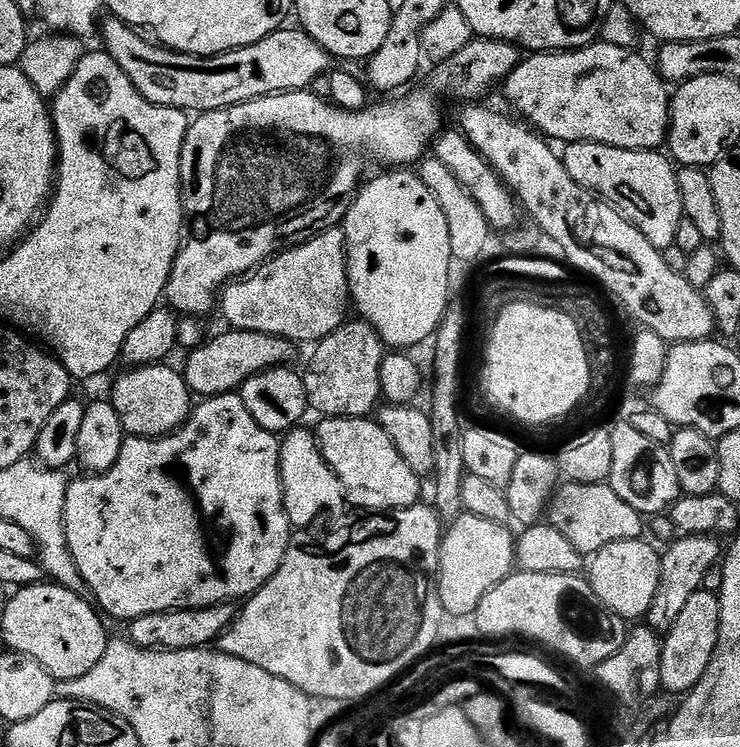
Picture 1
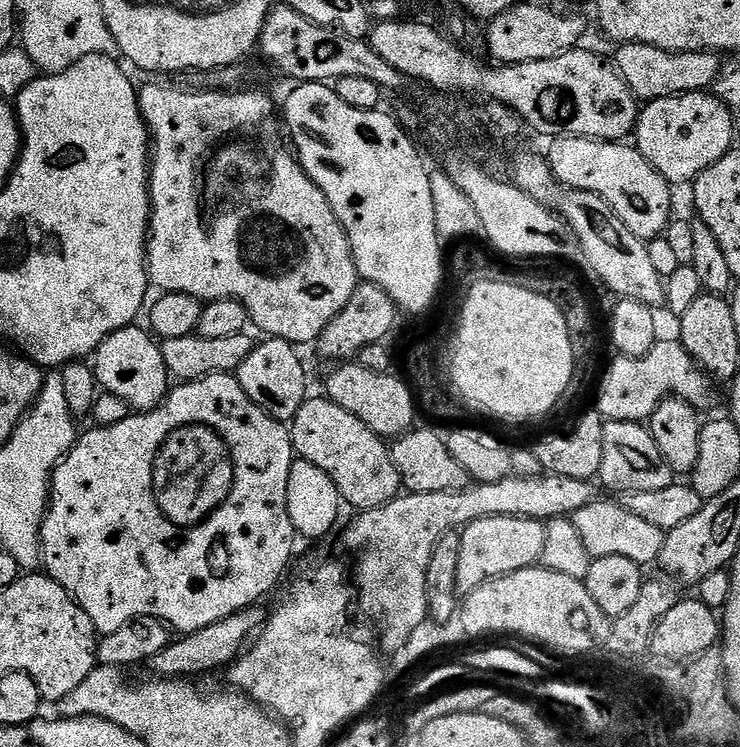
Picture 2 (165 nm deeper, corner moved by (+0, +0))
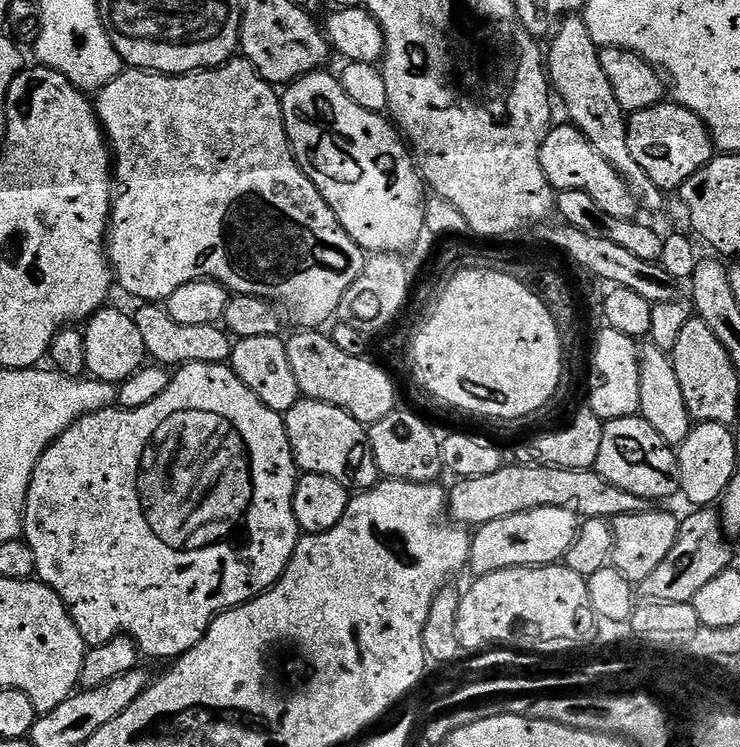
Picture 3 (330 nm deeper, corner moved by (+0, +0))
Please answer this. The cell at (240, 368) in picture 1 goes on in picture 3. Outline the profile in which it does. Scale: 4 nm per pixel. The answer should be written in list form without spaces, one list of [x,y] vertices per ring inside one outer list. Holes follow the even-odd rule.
[[[156,302],[140,306],[140,309],[134,312],[134,319],[138,331],[142,334],[142,342],[146,342],[148,355],[157,365],[228,364],[232,359],[233,337],[216,324],[182,326],[182,322],[174,322],[174,318],[170,318],[167,307]]]

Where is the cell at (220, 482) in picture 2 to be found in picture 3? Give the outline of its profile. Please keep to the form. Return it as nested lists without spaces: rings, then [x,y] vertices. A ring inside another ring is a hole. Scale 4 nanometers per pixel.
[[[181,364],[171,373],[166,390],[162,390],[162,394],[158,394],[158,398],[154,398],[154,402],[146,402],[146,406],[138,406],[137,408],[122,408],[113,406],[106,410],[98,410],[89,416],[83,416],[78,422],[74,422],[74,426],[70,426],[70,430],[66,430],[54,441],[49,448],[44,451],[42,458],[38,462],[38,466],[34,470],[34,478],[30,482],[30,494],[26,498],[26,514],[24,515],[24,535],[23,540],[28,543],[30,550],[34,550],[34,562],[36,563],[36,576],[40,583],[45,584],[50,590],[54,590],[54,594],[58,594],[58,598],[62,598],[62,602],[68,608],[70,618],[74,622],[74,626],[78,626],[78,634],[82,634],[85,645],[88,648],[94,646],[102,646],[106,642],[110,642],[116,636],[129,636],[133,642],[140,648],[141,653],[145,657],[153,656],[156,660],[164,660],[163,662],[171,662],[176,657],[186,654],[195,646],[198,641],[204,637],[206,630],[211,626],[212,621],[217,615],[228,611],[230,608],[237,608],[239,604],[252,600],[255,596],[261,596],[268,588],[279,580],[280,575],[286,570],[286,566],[290,562],[290,558],[296,549],[296,543],[300,541],[302,535],[298,522],[294,518],[294,490],[298,479],[298,469],[296,467],[296,459],[292,456],[290,450],[290,442],[286,434],[286,426],[281,413],[270,410],[270,406],[266,406],[262,401],[251,392],[238,378],[238,374],[234,374],[234,370],[228,364]]]

